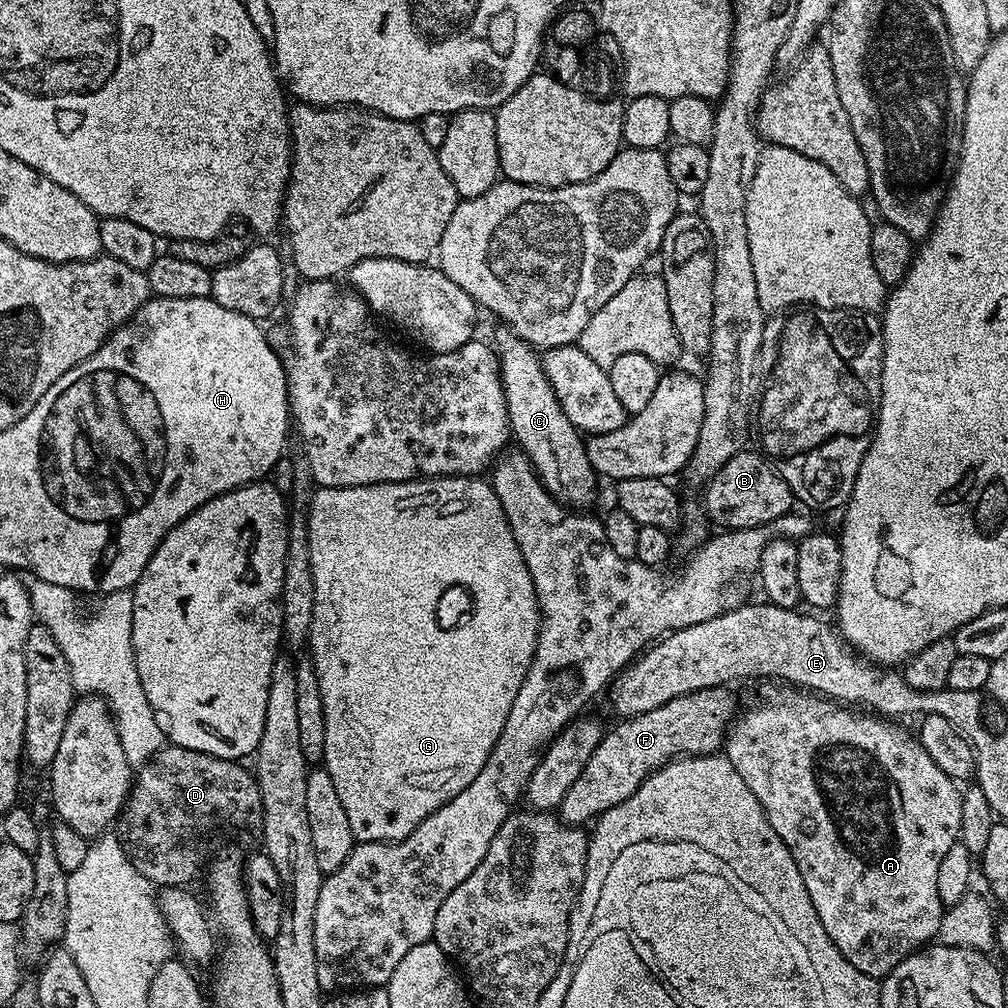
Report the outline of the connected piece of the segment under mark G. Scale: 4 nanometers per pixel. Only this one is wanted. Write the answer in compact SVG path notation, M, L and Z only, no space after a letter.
M434 476L422 480L407 480L397 484L367 484L353 488L322 488L317 487L312 494L306 511L308 515L309 532L309 558L310 570L314 578L314 608L313 624L310 626L307 651L314 670L318 674L318 686L322 694L322 706L326 718L326 742L324 743L324 758L322 767L330 774L335 788L338 790L338 799L346 810L346 818L350 818L350 830L360 842L399 842L405 840L411 832L434 810L438 810L450 798L454 798L474 778L478 778L478 770L486 762L486 758L494 750L498 738L502 734L502 726L506 726L506 714L510 714L510 706L514 706L514 698L530 670L530 662L534 658L536 639L540 633L540 607L536 601L534 582L530 578L530 570L526 570L526 562L518 550L518 542L514 542L514 534L506 522L506 514L502 510L502 502L498 502L496 491L487 479L474 476Z

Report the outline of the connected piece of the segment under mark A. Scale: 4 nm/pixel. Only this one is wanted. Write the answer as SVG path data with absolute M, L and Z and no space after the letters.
M768 682L764 689L760 692L760 697L756 700L756 705L749 710L748 713L741 715L732 721L724 741L722 749L723 755L734 766L734 770L738 770L738 774L742 778L742 782L746 782L746 786L750 786L750 791L754 794L754 798L758 798L758 802L762 806L762 810L766 814L770 826L774 826L774 834L778 834L778 838L782 838L782 842L786 842L786 846L790 850L790 854L794 858L794 862L798 866L798 874L802 874L802 882L806 882L806 894L810 894L810 902L814 902L814 910L818 910L818 918L825 928L826 934L830 934L830 942L834 942L834 946L838 946L838 950L846 958L846 962L850 962L850 966L854 966L858 970L862 970L862 974L866 974L870 978L874 978L878 982L883 980L885 976L890 974L890 970L894 970L894 966L898 966L898 962L905 960L907 956L913 952L919 952L929 942L936 940L936 931L944 917L945 904L942 898L938 898L938 866L942 863L942 857L950 850L950 846L954 846L961 839L960 827L962 822L962 802L964 801L961 789L956 789L956 784L939 768L937 757L926 754L926 750L920 745L919 739L915 735L912 736L904 728L899 728L899 723L893 722L888 718L881 718L876 714L864 714L868 716L855 716L853 709L848 706L841 706L839 703L833 702L827 698L821 698L819 695L813 694L808 690L801 690L795 686L781 686L776 682Z

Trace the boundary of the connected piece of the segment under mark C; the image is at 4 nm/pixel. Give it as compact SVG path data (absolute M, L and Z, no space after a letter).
M500 330L494 339L494 347L500 358L500 381L506 394L506 406L508 407L508 426L514 440L517 440L519 451L525 452L528 461L532 463L532 469L538 474L542 486L549 492L559 504L571 506L576 510L587 509L587 504L596 500L596 480L598 473L590 466L588 457L588 445L585 437L576 431L576 428L566 418L558 398L554 394L554 386L544 373L544 361L541 353L524 340L519 340L510 330Z

